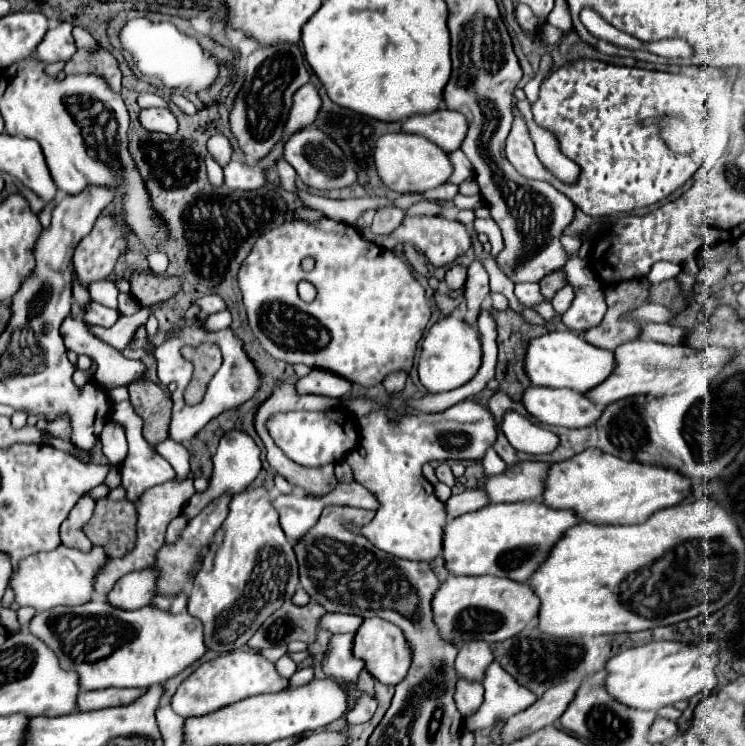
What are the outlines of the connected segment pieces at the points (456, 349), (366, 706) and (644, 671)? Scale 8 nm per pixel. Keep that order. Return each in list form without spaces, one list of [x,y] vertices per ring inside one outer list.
[[[445,316],[429,328],[423,340],[419,358],[419,380],[431,394],[459,388],[477,374],[481,366],[481,356],[483,350],[481,350],[479,330],[461,318]]]
[[[361,694],[353,706],[347,710],[347,724],[349,726],[357,726],[363,724],[367,720],[371,720],[371,716],[377,710],[377,698],[373,694]]]
[[[713,640],[697,646],[685,646],[679,642],[649,642],[639,648],[629,648],[607,662],[605,690],[627,708],[659,710],[679,700],[689,700],[699,692],[713,690],[717,684],[715,666],[717,644],[713,644]]]

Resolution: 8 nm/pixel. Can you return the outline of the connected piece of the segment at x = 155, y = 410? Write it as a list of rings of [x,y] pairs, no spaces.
[[[139,380],[129,386],[131,404],[137,416],[143,418],[143,436],[153,446],[167,438],[167,424],[171,416],[171,398],[165,390],[149,380]]]

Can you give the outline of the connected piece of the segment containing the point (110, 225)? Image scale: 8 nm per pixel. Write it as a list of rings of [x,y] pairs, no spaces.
[[[99,216],[73,256],[79,284],[89,288],[91,282],[105,280],[113,272],[123,248],[123,224],[111,216]]]

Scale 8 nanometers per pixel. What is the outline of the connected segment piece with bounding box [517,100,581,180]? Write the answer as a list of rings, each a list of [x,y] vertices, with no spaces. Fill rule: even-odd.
[[[521,100],[517,106],[519,106],[523,118],[527,120],[529,132],[531,132],[533,142],[535,142],[537,156],[539,156],[539,160],[543,162],[543,166],[545,166],[553,176],[557,176],[559,180],[579,180],[581,168],[579,168],[579,164],[575,164],[573,160],[565,158],[565,154],[559,150],[559,142],[557,142],[555,132],[545,130],[545,128],[541,128],[537,122],[533,122],[531,102],[529,102],[529,100]]]

